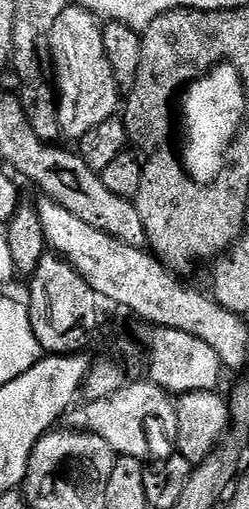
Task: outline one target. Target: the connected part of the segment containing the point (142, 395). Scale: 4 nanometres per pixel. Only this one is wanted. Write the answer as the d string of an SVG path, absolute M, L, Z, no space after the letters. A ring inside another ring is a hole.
M130 380L120 392L112 392L112 396L104 396L104 400L75 405L65 415L64 422L71 430L85 430L87 434L100 436L100 440L105 440L114 449L115 455L146 460L151 457L149 430L153 422L162 434L173 435L177 431L174 408L171 395L154 382Z

